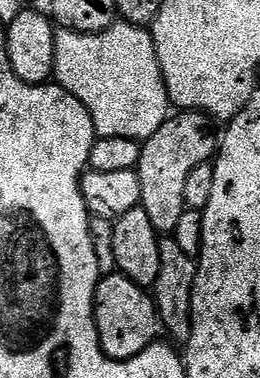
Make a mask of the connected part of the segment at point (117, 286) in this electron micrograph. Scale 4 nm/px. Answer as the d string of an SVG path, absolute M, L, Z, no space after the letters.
M106 274L97 281L94 290L94 321L98 327L102 351L114 360L127 360L140 354L149 344L155 343L157 336L154 335L160 332L153 295L121 274Z

